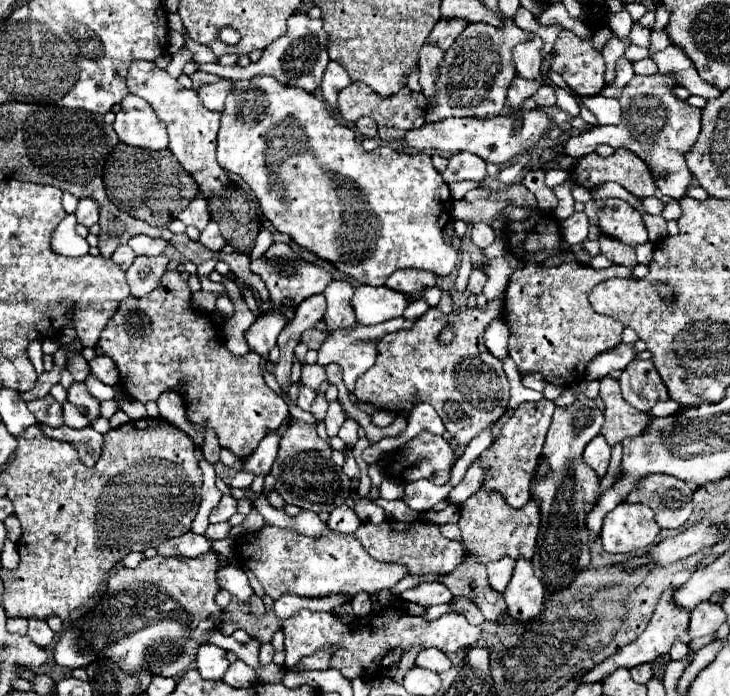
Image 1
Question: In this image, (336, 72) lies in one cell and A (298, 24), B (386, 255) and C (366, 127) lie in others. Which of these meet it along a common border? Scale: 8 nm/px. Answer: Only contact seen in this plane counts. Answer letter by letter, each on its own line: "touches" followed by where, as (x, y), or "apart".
A: touches (322, 76)
B: touches (326, 102)
C: apart

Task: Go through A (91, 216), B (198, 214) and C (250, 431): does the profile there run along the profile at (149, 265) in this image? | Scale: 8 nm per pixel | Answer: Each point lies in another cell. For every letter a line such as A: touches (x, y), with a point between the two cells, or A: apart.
A: apart
B: apart
C: touches (151, 290)

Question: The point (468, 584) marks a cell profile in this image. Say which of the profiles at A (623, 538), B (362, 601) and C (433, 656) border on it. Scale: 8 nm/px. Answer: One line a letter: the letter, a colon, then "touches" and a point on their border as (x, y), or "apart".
A: apart
B: apart
C: apart

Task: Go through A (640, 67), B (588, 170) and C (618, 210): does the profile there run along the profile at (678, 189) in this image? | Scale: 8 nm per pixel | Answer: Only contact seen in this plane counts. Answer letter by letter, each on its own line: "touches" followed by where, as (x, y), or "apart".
A: touches (646, 75)
B: touches (642, 162)
C: apart

